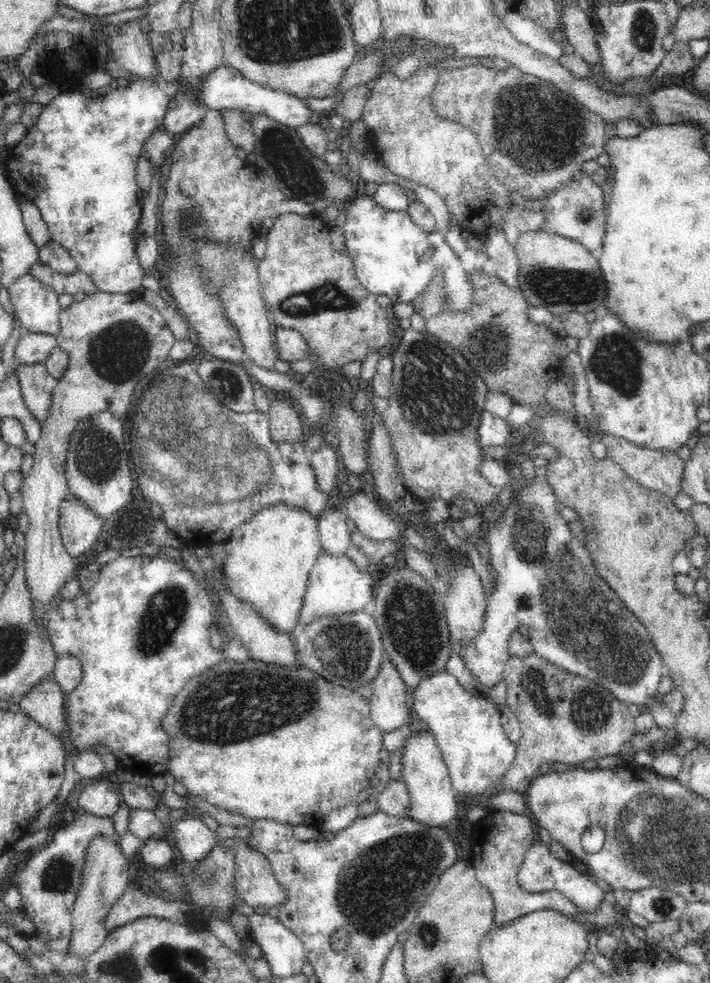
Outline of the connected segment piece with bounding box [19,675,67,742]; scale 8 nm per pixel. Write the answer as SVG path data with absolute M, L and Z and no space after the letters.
M54 675L35 684L20 700L19 705L20 712L40 724L44 730L51 729L51 732L66 742L64 691L55 681Z

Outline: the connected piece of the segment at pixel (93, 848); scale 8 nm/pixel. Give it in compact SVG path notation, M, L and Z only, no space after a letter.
M98 835L91 840L86 854L86 863L83 866L83 876L77 890L76 904L72 912L72 930L68 953L86 958L97 952L108 939L110 932L105 927L104 920L112 910L118 898L130 886L130 862L122 853L120 845L104 835Z

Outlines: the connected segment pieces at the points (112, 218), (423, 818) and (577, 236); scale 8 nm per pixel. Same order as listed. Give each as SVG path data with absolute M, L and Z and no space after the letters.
M148 78L148 80L138 79L134 81L134 84L126 88L104 88L96 92L96 96L84 96L84 92L81 92L80 89L73 92L64 92L56 96L51 103L42 109L36 124L32 128L27 129L24 138L14 148L9 149L5 170L17 194L36 204L51 233L51 239L56 244L62 245L73 256L73 259L77 262L78 269L92 277L98 291L126 294L132 292L132 290L139 290L142 286L142 278L146 275L135 251L137 247L137 228L142 214L144 197L140 189L138 189L138 185L136 185L136 165L138 164L138 158L144 154L144 143L147 142L148 137L155 131L155 128L163 124L168 106L174 100L164 90L167 85L171 85L171 82Z
M420 731L419 735L405 740L401 780L409 794L408 816L428 827L443 827L458 814L457 792L454 790L444 755L436 743L432 731Z
M585 174L582 177L571 179L568 184L562 185L562 190L556 190L546 196L548 202L548 224L554 228L554 234L575 240L584 245L590 252L602 248L602 238L605 238L607 207L604 204L604 192L601 186L592 181L592 177Z

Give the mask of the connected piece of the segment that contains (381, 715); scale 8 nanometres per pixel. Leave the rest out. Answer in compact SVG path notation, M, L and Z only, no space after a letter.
M385 656L380 666L380 672L376 674L373 682L373 694L369 698L371 708L371 718L374 724L381 732L392 732L400 728L406 722L406 704L408 704L408 694L406 694L406 685L399 677L396 667Z

